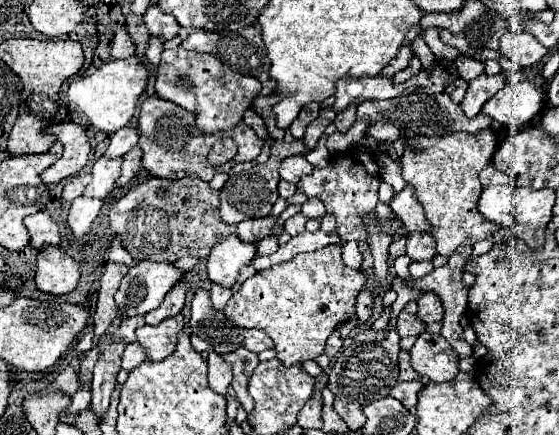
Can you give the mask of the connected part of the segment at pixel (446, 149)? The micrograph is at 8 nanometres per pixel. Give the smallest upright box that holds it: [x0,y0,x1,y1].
[401,127,499,257]

